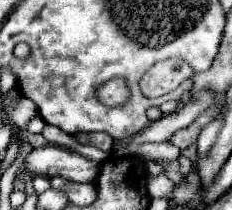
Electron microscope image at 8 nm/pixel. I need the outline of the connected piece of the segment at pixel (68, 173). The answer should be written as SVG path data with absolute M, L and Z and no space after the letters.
M45 146L45 148L35 148L31 150L23 166L31 174L41 174L41 176L61 176L73 182L93 182L97 178L99 164L93 160L87 160L67 148L59 146Z

